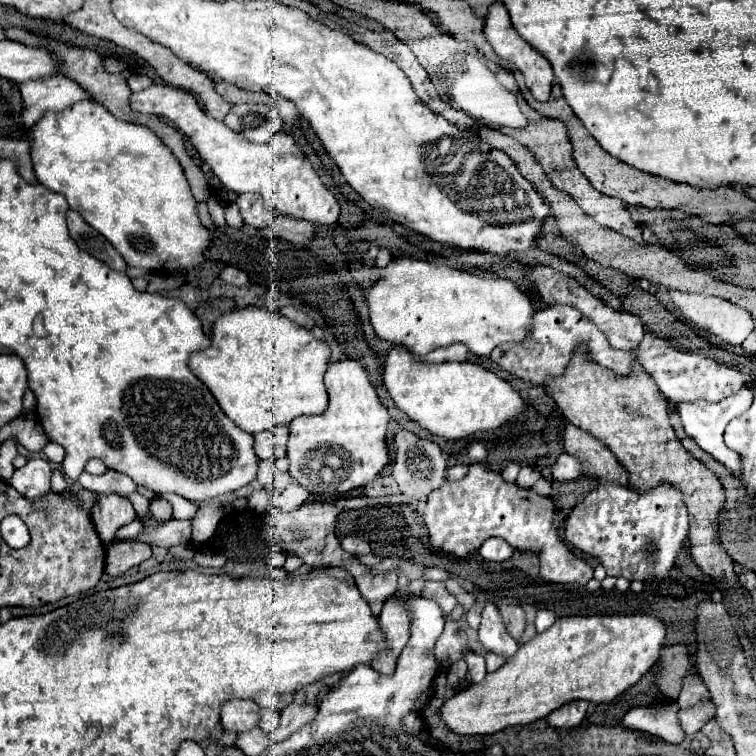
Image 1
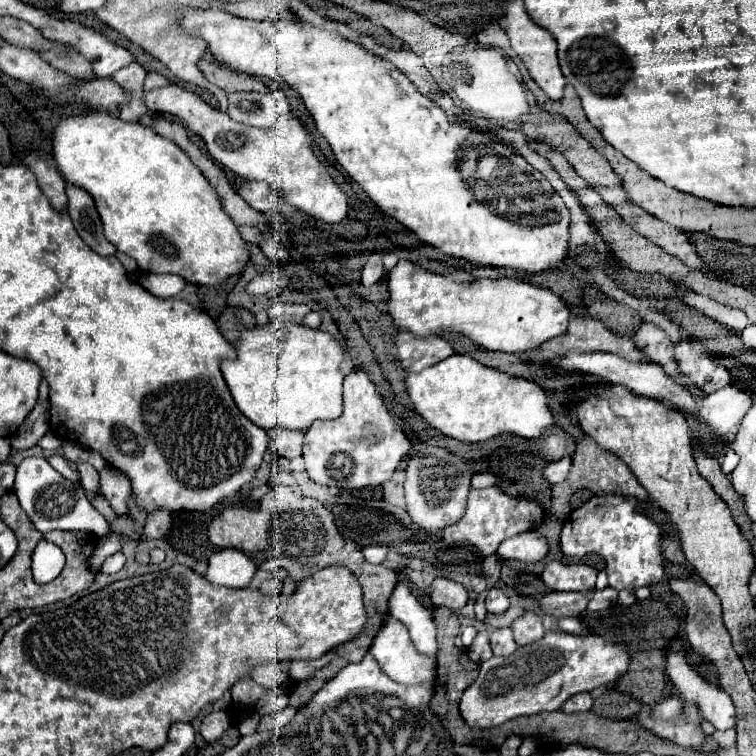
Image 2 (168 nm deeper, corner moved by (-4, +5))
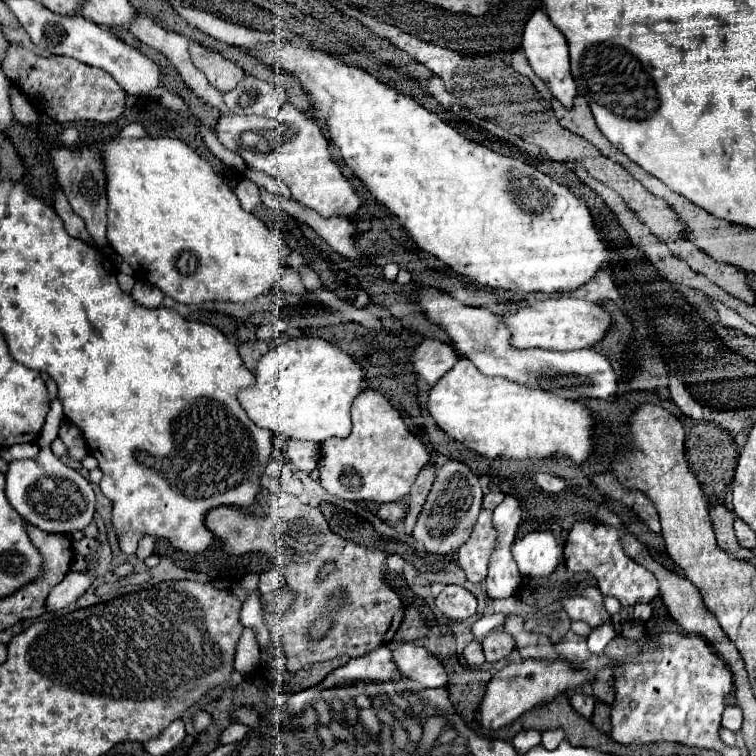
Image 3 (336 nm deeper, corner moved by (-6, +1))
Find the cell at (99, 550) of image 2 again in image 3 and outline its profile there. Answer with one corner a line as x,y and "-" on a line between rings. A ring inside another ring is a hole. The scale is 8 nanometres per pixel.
85,569
85,571
69,571
69,575
65,575
65,579
49,593
49,599
45,601
49,611
59,611
63,607
69,607
77,597
81,597
91,583
95,581
95,573
93,569

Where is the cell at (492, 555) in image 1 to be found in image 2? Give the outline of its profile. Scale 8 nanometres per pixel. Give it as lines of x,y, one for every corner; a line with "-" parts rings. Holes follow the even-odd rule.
537,529
509,537
497,549
497,555
501,559
505,559
505,561
517,559
523,563
539,563
547,557
547,553
549,553
547,537
541,535

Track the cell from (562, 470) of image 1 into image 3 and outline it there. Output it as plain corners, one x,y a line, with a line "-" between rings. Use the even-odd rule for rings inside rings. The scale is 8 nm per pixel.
537,473
537,475
535,475
535,481
537,481
537,485
539,485
543,491
547,491
547,493
561,493
561,491
567,487
561,477
551,475
551,473

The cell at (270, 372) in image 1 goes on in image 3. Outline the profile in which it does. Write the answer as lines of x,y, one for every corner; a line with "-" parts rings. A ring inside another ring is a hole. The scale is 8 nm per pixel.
301,337
289,339
273,349
269,349
255,367
255,385
239,391
239,403
249,415
249,419
261,427
277,435
279,439
307,439
315,443
323,443
329,437
347,437
351,433
351,415
349,407
353,399
361,393
363,385
361,367
339,347
327,343
319,337

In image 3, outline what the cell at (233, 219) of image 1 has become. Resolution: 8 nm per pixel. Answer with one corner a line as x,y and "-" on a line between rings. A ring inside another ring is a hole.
303,265
303,267
299,269
299,275
301,275
301,281
303,281
303,285
305,285
305,289
307,289
307,291
321,287
321,281
319,281
317,273
315,273
309,265

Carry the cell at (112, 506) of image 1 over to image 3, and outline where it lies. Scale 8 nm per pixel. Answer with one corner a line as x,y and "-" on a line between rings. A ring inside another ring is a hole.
63,421
61,423
61,431
59,431
59,439
65,443
67,455
71,459
75,459
75,461
81,463
87,457
87,443
85,443
81,431
75,425

